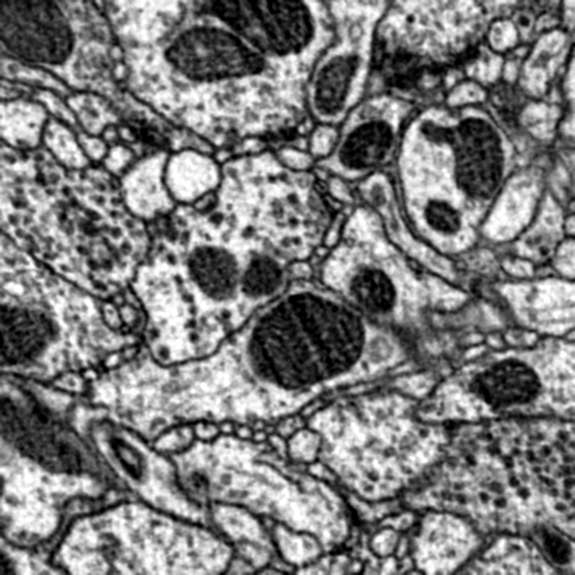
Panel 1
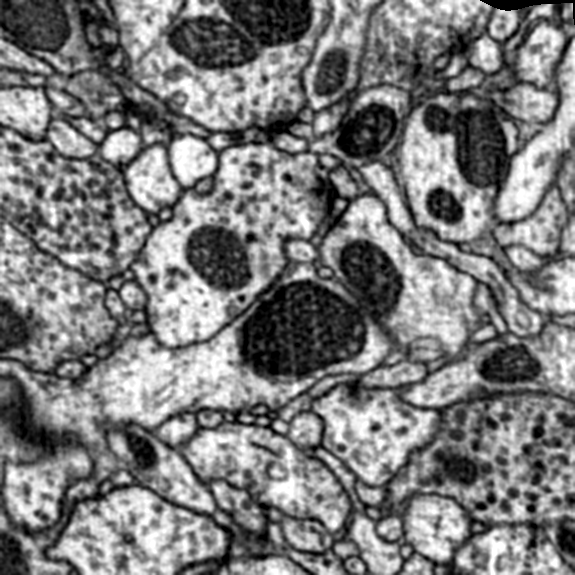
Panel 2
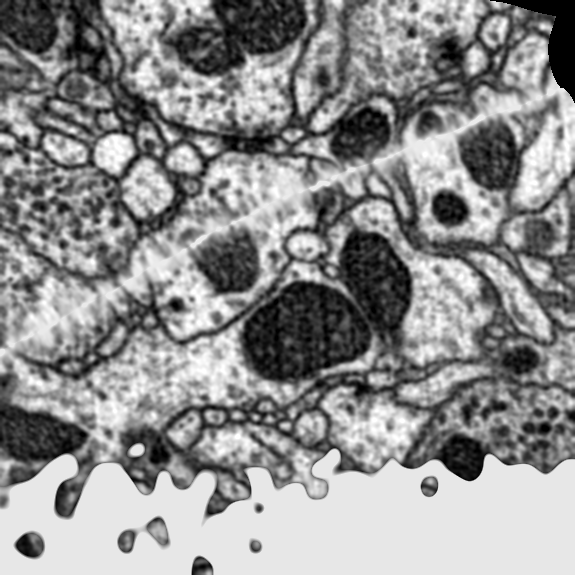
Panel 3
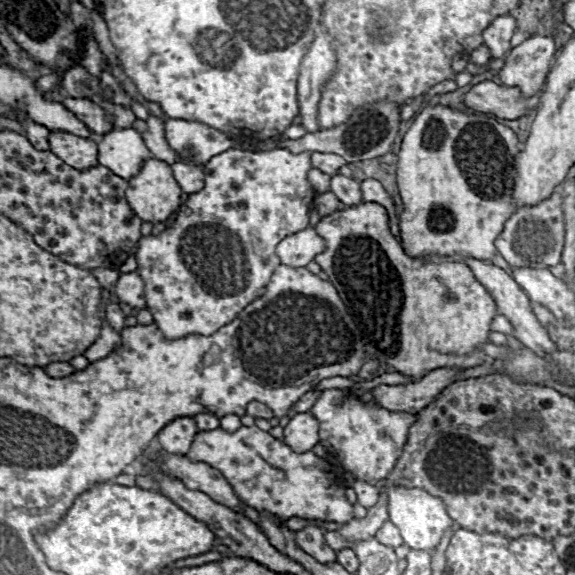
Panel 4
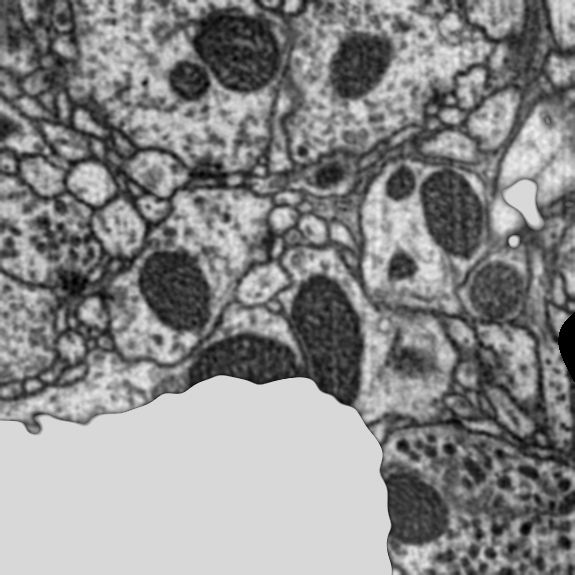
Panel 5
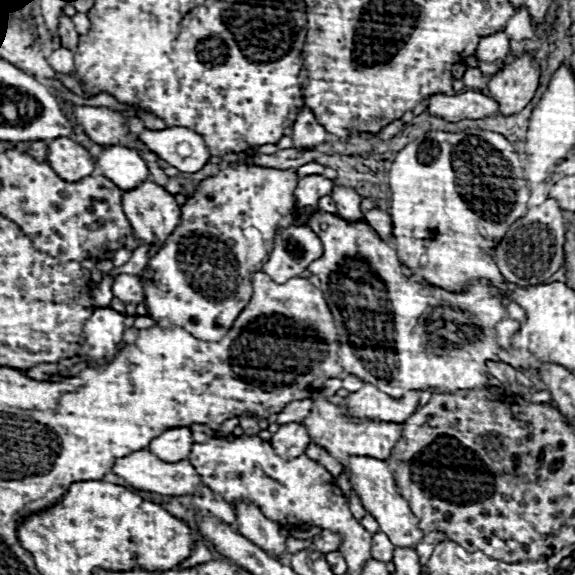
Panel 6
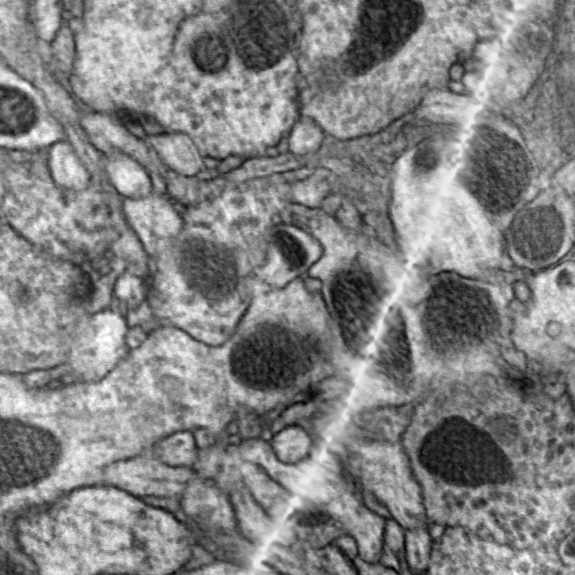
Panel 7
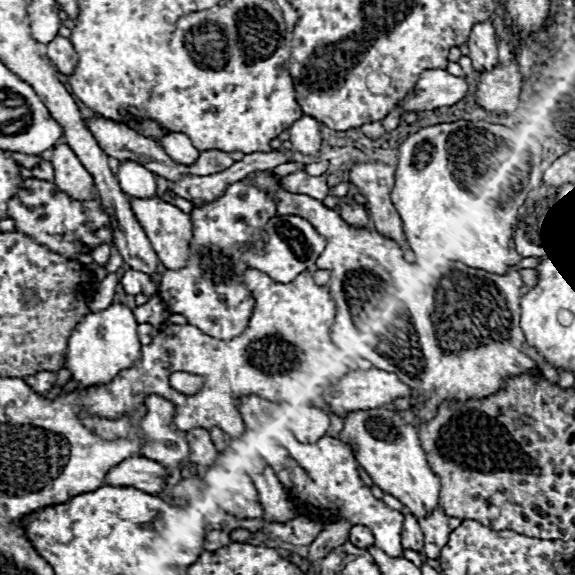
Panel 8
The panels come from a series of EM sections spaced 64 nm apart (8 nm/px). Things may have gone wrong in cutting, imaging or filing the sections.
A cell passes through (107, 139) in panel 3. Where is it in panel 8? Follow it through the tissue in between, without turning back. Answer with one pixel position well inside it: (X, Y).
(140, 183)

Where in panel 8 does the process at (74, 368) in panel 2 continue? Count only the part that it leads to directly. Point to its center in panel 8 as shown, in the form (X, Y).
(42, 382)

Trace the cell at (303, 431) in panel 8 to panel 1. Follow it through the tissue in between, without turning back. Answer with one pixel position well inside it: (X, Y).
(303, 446)

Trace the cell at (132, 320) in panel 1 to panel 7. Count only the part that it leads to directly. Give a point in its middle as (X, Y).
(129, 289)

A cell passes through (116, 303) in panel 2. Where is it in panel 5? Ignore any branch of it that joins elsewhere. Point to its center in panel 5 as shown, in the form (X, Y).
(71, 346)

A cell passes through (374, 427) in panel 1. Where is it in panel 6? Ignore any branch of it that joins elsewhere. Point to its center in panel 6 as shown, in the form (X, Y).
(329, 423)

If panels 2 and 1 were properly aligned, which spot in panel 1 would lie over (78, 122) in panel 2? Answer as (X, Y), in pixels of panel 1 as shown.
(76, 136)

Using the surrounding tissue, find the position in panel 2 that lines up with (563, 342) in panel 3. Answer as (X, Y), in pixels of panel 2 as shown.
(556, 345)

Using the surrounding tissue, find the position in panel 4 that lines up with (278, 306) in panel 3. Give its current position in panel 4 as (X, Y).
(271, 309)

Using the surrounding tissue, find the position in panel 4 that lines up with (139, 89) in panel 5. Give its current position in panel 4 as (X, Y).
(166, 60)

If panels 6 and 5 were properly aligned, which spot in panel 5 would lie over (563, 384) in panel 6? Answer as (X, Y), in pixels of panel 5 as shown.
(524, 426)

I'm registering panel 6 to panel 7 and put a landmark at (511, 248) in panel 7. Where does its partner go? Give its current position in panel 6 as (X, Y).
(503, 264)

